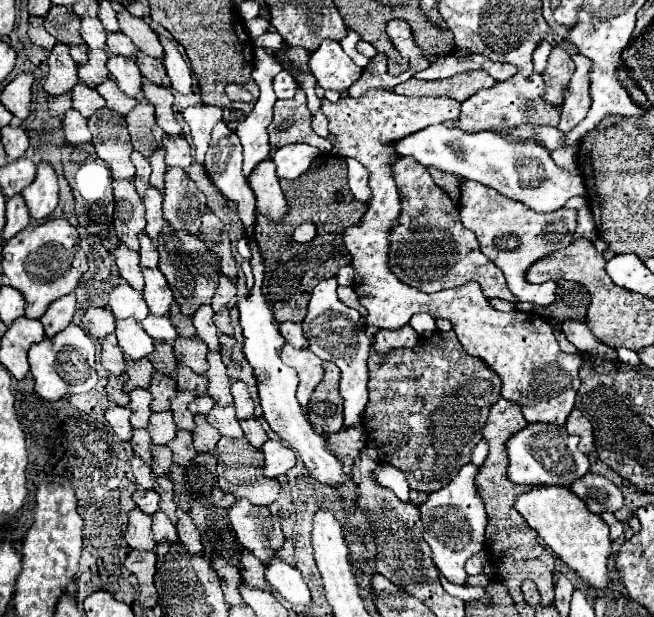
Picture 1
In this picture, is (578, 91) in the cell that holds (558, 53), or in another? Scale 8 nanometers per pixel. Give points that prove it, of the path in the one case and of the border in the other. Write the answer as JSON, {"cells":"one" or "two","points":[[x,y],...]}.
{"cells":"two","points":[[561,107],[570,78],[575,72],[575,64],[570,55]]}

